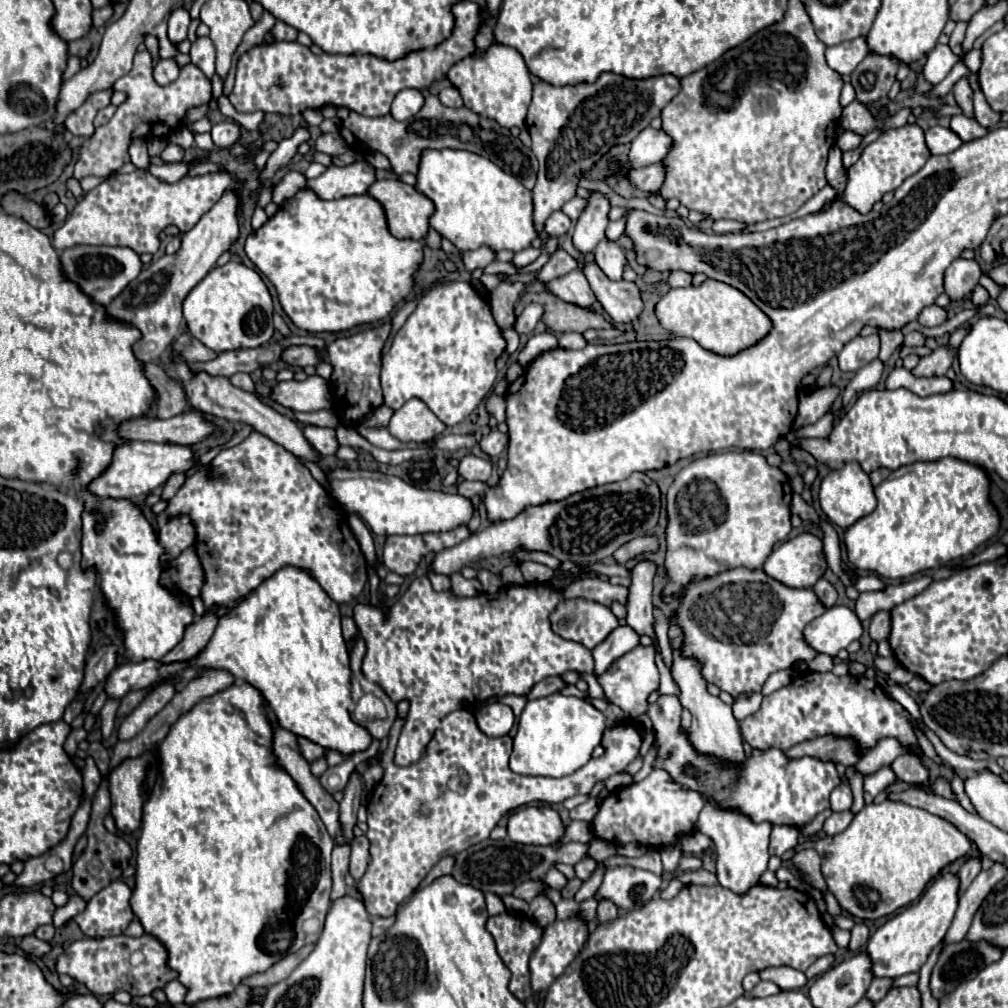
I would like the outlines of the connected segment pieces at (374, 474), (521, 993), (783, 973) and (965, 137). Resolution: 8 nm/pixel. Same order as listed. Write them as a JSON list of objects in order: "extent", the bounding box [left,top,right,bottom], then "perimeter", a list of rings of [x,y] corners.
[{"extent":[328,471,472,535],"perimeter":[[[328,471],[328,493],[338,501],[348,515],[358,515],[370,525],[376,535],[418,535],[430,531],[448,531],[458,525],[466,525],[472,517],[472,503],[456,493],[422,491],[404,483],[398,477],[384,475],[380,471]]]},{"extent":[486,913,542,1001],"perimeter":[[[502,913],[496,917],[490,917],[486,923],[488,931],[492,933],[494,941],[496,941],[496,951],[502,957],[504,965],[510,969],[512,979],[510,979],[510,991],[516,999],[526,1001],[532,995],[532,987],[530,987],[530,969],[528,969],[528,959],[534,951],[534,947],[540,943],[542,937],[542,927],[538,927],[536,923],[532,923],[526,917],[516,917],[510,913]]]},{"extent":[760,967,806,991],"perimeter":[[[770,967],[770,969],[760,971],[760,977],[764,981],[774,981],[784,991],[800,989],[806,983],[806,975],[792,967]]]},{"extent":[950,115,988,141],"perimeter":[[[954,115],[950,119],[950,129],[962,139],[962,141],[974,141],[978,137],[984,137],[988,129],[984,129],[976,119],[968,119],[964,115]]]}]

